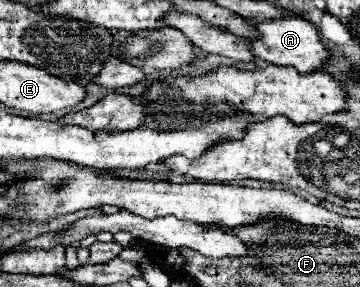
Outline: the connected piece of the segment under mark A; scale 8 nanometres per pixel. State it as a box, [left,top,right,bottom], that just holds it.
[249,16,329,74]

